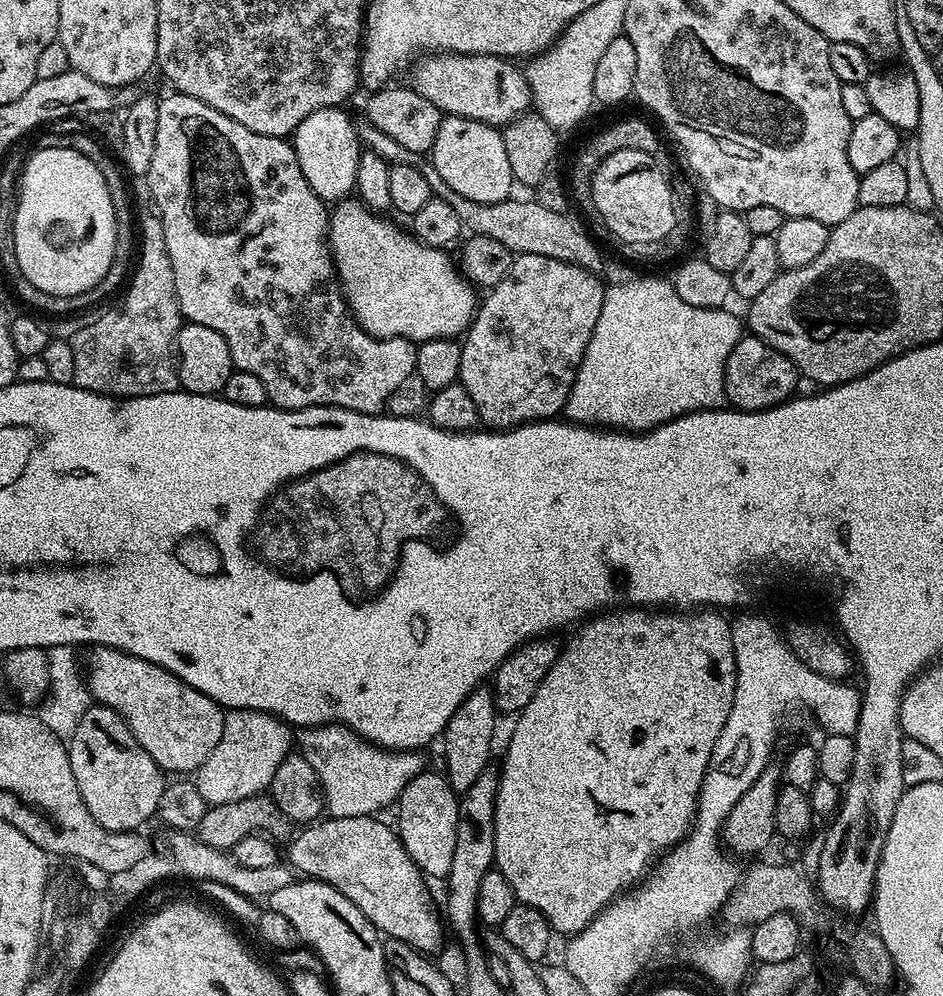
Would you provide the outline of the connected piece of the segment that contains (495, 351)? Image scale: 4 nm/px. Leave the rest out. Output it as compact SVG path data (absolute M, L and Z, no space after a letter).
M542 254L517 255L512 261L510 270L483 297L477 307L476 315L468 331L462 337L462 366L458 383L464 387L466 394L474 400L474 406L480 415L480 424L492 430L507 430L517 428L520 424L534 424L537 420L550 420L559 417L564 410L564 403L568 401L570 390L574 386L574 378L578 374L578 366L586 354L586 346L590 342L590 334L594 326L598 326L598 314L602 314L602 302L606 291L605 285L600 285L601 277L594 272L587 272L585 268L574 266L570 262L558 262L558 258L542 258Z

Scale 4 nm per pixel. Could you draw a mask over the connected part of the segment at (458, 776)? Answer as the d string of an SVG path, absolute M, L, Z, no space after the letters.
M481 686L476 691L471 692L458 706L454 712L454 718L444 728L442 743L444 743L444 764L446 775L452 789L463 794L478 782L478 774L489 771L488 759L492 756L492 735L496 732L496 703L491 691L487 687Z

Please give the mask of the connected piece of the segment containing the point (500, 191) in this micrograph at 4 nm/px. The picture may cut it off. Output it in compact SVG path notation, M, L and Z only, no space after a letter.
M444 116L438 126L438 138L434 138L430 159L438 174L442 174L442 182L446 182L454 194L470 198L470 202L502 202L513 195L510 158L506 158L499 127L461 116Z

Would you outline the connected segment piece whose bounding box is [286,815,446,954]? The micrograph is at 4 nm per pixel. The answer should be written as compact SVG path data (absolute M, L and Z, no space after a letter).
M375 815L324 818L301 827L293 835L287 848L287 863L301 877L321 880L346 894L346 898L350 898L350 902L354 902L354 906L362 910L362 914L375 926L377 932L393 940L406 942L421 954L433 954L432 952L438 951L443 946L446 928L442 923L441 913L440 916L436 913L436 908L432 905L432 896L424 885L425 877L410 858L410 854L406 854L399 835L391 823L383 824Z

